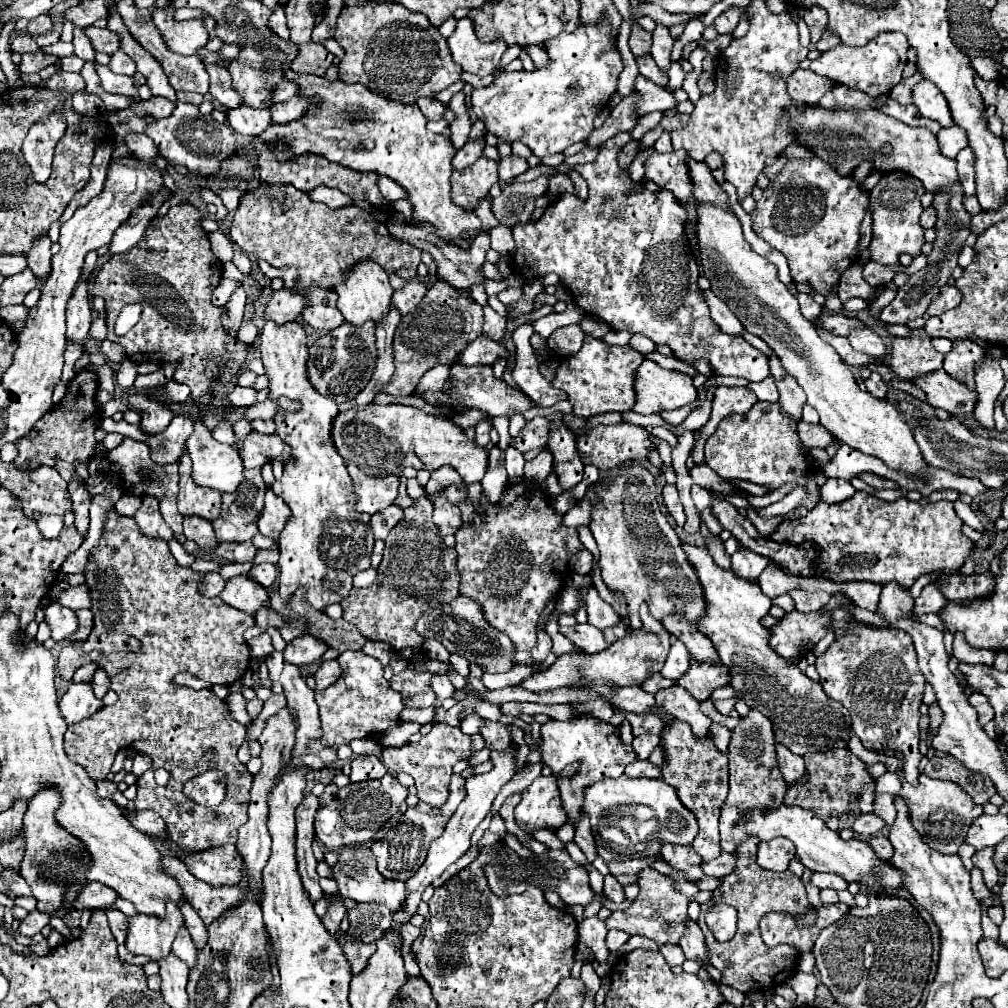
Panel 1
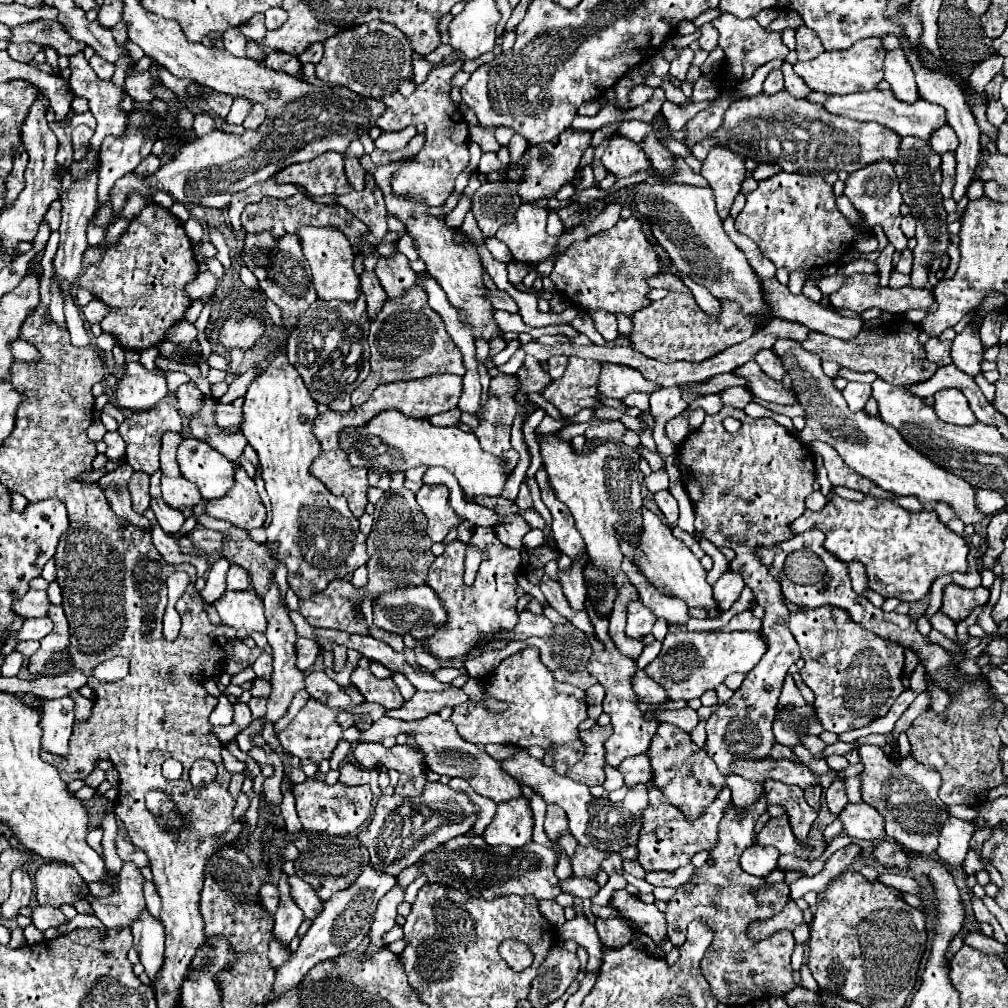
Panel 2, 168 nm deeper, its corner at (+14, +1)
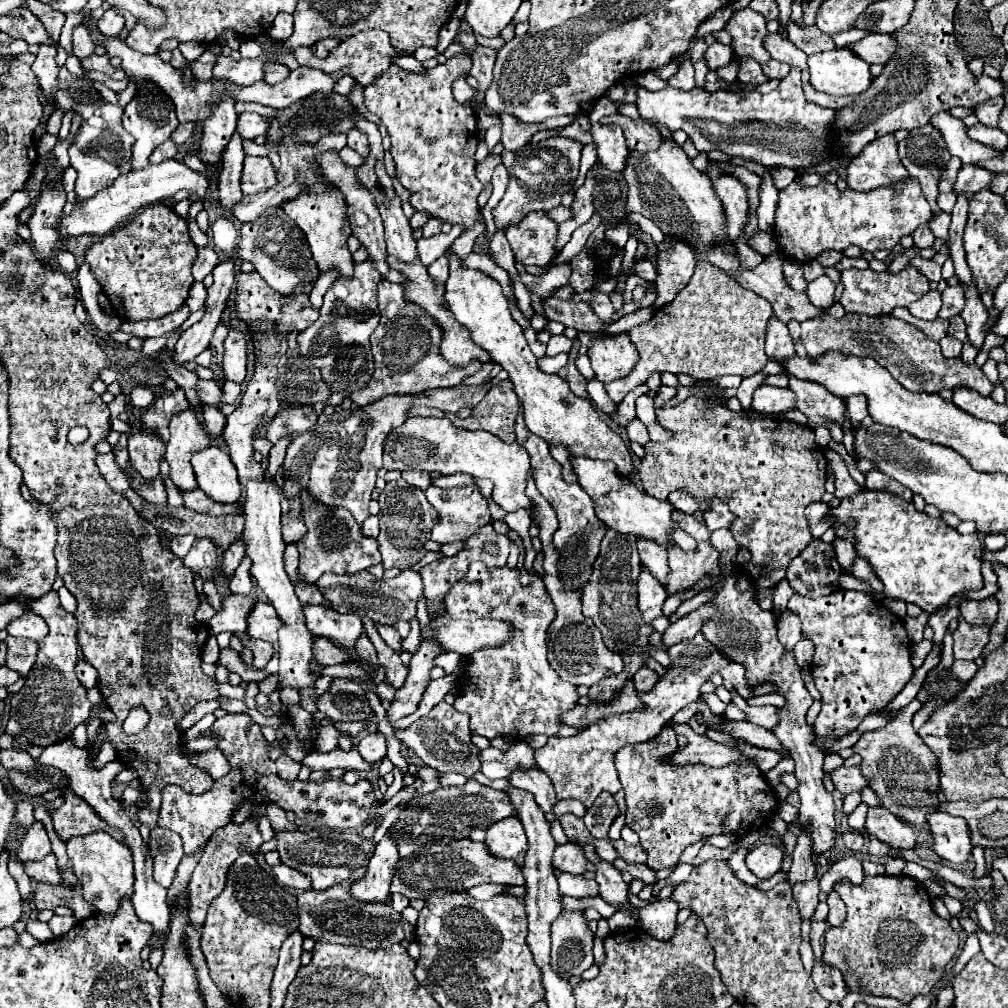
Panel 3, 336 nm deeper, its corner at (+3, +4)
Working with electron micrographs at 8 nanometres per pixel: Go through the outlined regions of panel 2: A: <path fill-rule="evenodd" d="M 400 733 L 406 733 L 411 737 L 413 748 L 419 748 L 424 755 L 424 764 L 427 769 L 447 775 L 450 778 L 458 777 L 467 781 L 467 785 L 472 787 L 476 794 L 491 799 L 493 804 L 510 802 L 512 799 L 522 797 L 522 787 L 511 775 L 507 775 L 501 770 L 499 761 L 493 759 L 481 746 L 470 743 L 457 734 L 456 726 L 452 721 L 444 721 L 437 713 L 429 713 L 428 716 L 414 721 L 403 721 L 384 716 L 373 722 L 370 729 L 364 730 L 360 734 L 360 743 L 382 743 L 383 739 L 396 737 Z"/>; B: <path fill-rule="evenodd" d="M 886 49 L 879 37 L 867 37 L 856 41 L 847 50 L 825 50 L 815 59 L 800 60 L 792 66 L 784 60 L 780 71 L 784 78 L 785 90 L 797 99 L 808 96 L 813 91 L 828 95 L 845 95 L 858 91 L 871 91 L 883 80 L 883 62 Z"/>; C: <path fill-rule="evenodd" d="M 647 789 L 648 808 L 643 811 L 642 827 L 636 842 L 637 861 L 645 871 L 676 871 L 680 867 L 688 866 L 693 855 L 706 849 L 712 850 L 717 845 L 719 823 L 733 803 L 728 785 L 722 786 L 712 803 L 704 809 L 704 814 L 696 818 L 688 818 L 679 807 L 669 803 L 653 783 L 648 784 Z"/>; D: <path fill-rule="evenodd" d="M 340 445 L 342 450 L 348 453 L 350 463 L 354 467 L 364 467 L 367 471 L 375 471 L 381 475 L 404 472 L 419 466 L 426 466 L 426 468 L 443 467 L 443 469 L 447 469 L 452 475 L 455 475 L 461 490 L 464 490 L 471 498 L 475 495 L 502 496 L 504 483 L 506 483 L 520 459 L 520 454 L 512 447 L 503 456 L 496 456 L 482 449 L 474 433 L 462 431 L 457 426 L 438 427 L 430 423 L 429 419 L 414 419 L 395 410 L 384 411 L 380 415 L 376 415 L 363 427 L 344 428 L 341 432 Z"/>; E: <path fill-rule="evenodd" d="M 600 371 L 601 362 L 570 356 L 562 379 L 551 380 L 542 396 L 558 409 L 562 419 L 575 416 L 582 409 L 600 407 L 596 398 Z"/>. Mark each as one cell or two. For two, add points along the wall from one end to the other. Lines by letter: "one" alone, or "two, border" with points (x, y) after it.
A: one
B: two, border (793, 66), (792, 69), (812, 91)
C: one
D: one
E: one

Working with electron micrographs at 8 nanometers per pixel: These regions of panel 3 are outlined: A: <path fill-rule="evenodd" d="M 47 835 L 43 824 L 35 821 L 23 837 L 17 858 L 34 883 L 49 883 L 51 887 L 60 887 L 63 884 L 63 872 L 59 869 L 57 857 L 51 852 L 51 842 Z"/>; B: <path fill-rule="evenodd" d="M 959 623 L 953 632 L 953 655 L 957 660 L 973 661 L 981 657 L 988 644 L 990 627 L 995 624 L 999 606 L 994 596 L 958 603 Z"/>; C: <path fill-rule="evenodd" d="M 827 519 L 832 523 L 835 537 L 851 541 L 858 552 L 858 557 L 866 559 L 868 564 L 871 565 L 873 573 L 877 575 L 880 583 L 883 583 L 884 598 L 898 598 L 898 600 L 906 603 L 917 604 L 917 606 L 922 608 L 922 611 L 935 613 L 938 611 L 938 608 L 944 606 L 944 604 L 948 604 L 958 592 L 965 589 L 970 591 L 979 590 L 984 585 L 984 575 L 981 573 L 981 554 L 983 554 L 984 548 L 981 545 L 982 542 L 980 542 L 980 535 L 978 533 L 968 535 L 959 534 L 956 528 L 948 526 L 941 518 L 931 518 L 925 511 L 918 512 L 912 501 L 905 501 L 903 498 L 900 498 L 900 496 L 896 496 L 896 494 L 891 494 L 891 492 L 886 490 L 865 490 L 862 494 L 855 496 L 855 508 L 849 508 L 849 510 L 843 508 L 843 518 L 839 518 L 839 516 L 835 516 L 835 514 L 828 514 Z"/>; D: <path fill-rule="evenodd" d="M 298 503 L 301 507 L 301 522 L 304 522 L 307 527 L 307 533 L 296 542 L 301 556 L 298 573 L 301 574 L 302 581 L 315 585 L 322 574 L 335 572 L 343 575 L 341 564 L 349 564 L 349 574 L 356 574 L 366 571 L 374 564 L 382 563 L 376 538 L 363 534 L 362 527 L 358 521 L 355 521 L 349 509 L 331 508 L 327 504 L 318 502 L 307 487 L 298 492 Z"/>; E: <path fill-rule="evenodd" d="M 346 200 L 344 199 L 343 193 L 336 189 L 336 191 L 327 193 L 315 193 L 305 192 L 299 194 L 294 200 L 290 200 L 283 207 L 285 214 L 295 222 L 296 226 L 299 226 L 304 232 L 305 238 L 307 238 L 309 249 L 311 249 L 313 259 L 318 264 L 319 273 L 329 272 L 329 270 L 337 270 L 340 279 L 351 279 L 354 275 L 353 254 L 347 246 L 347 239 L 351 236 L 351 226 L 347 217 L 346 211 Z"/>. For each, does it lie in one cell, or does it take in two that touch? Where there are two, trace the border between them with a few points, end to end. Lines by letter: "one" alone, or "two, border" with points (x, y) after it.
A: two, border (51, 853), (36, 861), (27, 861), (24, 865)
B: two, border (959, 619), (974, 624), (989, 627)
C: one
D: one
E: one

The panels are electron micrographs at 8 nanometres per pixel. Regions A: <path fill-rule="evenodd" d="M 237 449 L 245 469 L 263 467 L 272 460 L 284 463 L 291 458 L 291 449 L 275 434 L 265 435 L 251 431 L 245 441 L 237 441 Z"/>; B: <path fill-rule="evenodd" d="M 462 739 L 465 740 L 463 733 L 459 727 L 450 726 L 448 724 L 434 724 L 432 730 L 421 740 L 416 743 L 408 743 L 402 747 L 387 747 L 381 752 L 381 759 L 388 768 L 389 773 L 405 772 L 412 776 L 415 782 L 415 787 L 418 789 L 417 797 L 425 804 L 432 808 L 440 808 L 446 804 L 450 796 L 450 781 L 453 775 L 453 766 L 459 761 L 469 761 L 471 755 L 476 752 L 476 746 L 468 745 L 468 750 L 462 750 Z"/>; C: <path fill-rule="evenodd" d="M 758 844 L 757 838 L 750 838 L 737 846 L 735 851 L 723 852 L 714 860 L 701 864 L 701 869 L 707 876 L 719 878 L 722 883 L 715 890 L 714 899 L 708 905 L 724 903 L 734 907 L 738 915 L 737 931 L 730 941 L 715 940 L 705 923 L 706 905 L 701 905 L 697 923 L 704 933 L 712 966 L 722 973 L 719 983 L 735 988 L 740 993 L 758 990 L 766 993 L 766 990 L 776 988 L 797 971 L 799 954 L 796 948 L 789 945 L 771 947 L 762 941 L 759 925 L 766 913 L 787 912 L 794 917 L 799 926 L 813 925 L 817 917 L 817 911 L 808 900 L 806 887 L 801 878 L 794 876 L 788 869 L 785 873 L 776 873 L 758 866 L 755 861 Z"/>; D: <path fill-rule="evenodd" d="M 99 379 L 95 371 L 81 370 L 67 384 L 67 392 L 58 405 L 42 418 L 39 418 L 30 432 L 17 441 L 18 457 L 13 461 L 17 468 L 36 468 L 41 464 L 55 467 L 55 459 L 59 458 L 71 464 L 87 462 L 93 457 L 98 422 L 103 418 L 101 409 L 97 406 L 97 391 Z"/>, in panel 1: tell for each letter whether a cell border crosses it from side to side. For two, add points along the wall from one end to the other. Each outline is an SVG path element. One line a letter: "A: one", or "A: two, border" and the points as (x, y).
A: one
B: one
C: two, border (735, 850), (738, 854), (735, 867), (721, 879)
D: one

